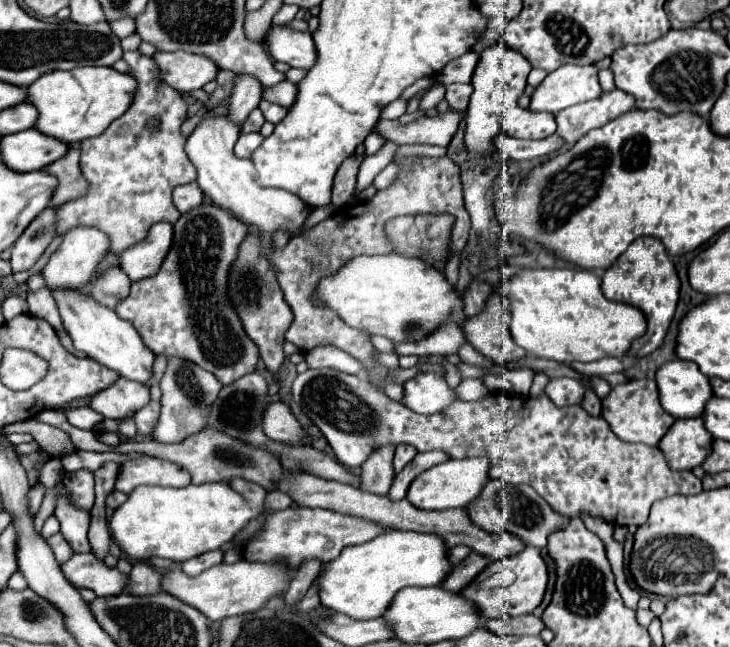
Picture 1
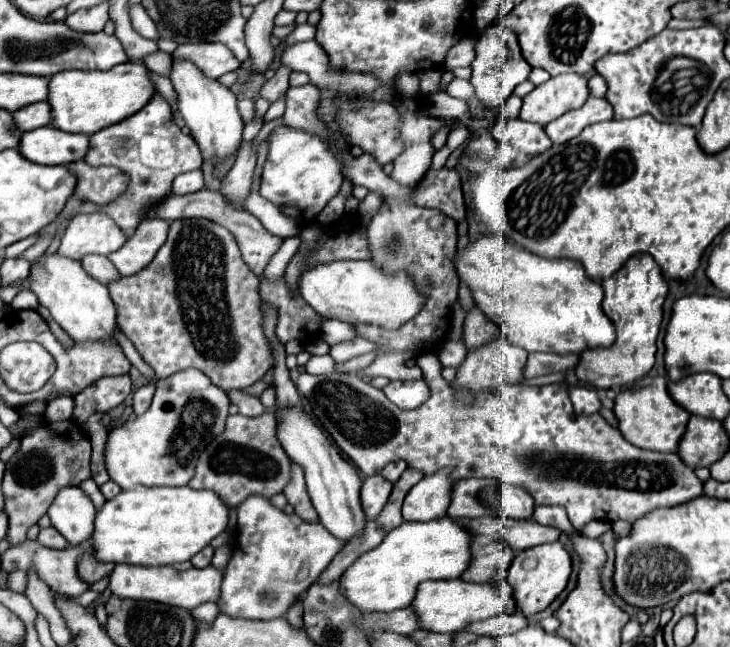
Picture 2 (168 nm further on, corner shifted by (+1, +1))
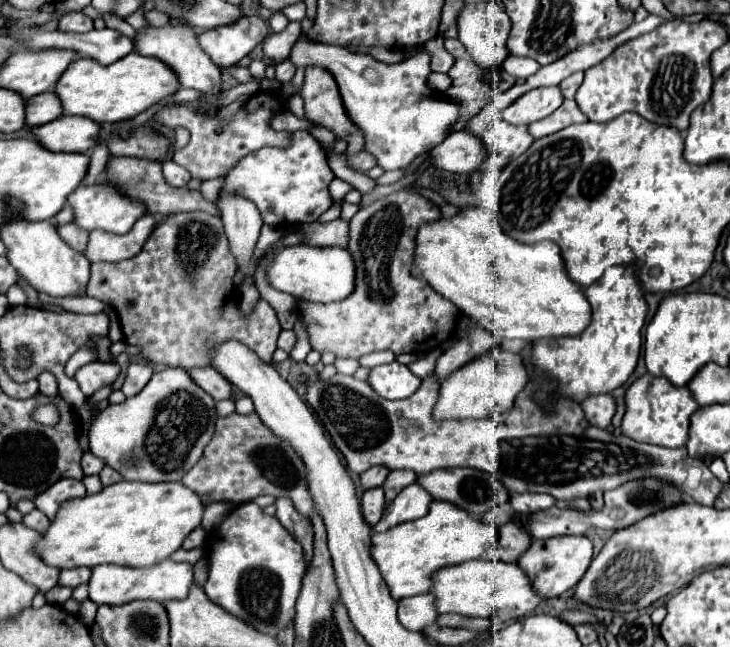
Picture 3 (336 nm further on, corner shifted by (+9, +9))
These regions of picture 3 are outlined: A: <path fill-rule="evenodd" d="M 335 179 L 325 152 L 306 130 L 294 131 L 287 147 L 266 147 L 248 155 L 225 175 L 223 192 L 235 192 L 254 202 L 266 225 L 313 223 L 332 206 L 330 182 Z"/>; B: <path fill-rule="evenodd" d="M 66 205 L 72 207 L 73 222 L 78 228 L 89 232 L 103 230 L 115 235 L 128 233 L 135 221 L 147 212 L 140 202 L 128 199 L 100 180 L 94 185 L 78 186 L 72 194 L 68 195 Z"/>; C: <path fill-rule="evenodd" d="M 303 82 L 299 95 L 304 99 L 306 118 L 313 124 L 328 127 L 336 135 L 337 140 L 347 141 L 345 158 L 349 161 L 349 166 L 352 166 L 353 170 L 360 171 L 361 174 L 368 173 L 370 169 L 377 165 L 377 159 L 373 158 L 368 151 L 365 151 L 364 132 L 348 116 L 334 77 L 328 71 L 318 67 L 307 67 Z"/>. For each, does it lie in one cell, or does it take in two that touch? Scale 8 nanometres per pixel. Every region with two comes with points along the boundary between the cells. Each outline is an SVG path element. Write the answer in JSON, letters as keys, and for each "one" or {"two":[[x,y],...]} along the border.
{"A":"one","B":"one","C":"one"}

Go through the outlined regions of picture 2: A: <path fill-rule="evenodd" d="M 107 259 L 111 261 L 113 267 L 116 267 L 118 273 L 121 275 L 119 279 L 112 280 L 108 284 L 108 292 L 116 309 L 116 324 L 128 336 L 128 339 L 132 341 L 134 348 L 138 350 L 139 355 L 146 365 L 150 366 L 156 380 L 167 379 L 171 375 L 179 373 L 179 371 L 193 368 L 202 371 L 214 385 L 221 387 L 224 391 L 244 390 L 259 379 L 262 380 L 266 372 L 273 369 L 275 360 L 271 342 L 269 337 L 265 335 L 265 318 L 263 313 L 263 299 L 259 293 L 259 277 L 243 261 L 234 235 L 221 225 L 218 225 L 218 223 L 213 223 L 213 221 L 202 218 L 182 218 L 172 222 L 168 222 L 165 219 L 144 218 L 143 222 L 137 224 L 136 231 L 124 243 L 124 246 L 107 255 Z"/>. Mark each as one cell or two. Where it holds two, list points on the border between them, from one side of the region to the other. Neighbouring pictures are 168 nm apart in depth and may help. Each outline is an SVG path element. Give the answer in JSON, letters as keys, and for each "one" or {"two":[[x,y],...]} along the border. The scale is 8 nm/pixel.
{"A":{"two":[[170,222],[166,238],[150,262],[132,274],[121,276]]}}

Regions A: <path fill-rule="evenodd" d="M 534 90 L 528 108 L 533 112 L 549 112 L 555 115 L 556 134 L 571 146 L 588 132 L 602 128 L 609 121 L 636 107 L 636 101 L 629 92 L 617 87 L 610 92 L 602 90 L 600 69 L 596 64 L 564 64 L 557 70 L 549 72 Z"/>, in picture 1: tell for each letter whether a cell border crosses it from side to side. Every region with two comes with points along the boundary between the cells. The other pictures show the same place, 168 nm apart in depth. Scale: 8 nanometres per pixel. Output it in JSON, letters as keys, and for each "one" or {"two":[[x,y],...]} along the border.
{"A":{"two":[[603,90],[597,97],[565,107],[555,115]]}}

